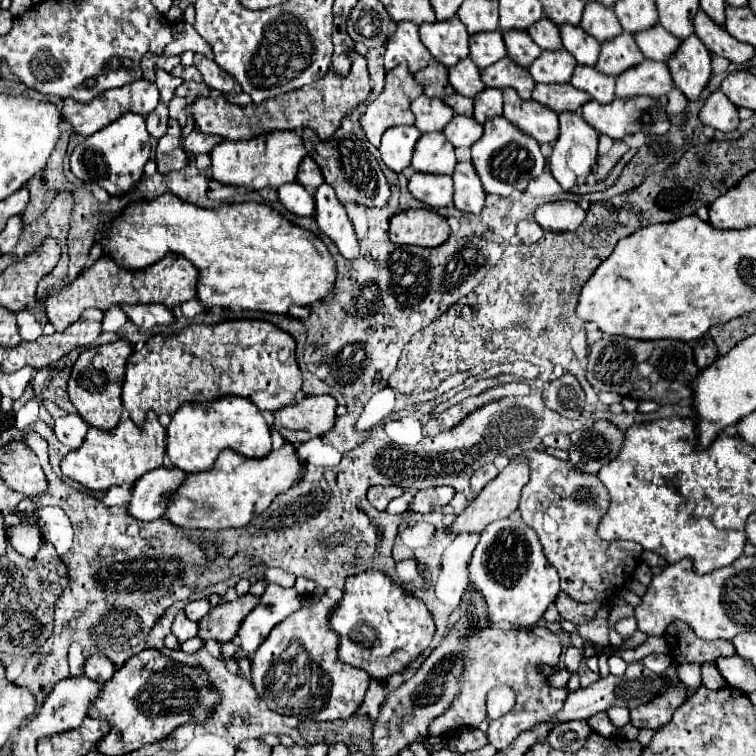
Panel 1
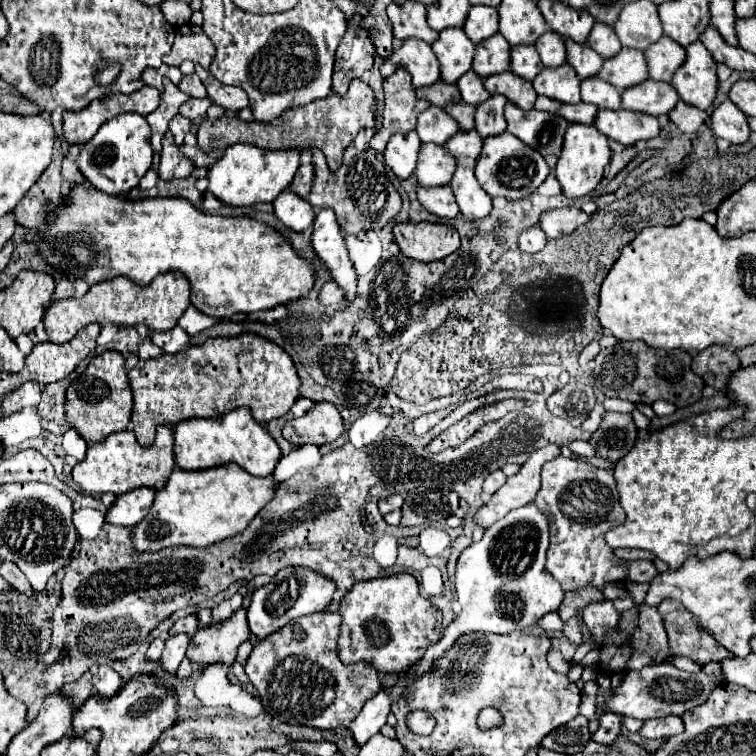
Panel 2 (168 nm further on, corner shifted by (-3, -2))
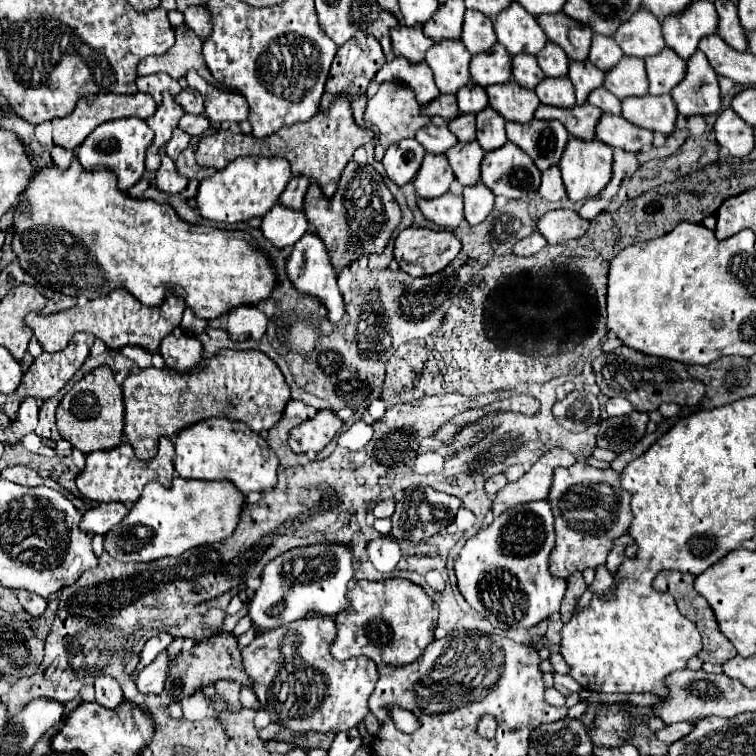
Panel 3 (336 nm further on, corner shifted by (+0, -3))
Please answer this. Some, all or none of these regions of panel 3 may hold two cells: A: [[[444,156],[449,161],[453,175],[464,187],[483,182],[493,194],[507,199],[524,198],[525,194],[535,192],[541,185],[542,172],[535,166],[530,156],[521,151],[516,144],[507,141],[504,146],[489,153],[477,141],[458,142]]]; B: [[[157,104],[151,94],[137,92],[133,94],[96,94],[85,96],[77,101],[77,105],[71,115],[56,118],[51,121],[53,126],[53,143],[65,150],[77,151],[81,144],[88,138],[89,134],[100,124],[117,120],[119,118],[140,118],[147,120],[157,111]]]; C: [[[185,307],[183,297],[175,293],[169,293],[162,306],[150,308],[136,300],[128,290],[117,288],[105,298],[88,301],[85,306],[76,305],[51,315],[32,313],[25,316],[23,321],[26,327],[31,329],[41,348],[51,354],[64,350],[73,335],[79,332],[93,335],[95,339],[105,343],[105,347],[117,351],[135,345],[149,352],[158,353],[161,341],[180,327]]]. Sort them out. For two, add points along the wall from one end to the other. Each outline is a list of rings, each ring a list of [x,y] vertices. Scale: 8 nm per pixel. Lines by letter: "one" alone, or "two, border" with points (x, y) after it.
A: two, border (485, 153), (479, 167), (480, 181)
B: one
C: one

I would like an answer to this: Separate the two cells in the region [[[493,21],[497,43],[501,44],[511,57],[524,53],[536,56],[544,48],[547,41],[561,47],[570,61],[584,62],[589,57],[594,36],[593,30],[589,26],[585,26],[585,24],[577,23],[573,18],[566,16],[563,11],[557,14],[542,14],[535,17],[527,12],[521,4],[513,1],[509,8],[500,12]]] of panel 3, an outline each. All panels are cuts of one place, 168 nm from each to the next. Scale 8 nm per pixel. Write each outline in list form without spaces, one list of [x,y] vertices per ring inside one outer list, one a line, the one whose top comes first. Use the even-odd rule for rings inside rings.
[[[515,1],[493,21],[497,43],[501,44],[511,57],[524,53],[536,56],[548,41],[537,17]]]
[[[563,11],[536,17],[548,41],[561,47],[570,61],[584,62],[588,59],[594,36],[589,26],[577,23],[573,18],[566,16]]]

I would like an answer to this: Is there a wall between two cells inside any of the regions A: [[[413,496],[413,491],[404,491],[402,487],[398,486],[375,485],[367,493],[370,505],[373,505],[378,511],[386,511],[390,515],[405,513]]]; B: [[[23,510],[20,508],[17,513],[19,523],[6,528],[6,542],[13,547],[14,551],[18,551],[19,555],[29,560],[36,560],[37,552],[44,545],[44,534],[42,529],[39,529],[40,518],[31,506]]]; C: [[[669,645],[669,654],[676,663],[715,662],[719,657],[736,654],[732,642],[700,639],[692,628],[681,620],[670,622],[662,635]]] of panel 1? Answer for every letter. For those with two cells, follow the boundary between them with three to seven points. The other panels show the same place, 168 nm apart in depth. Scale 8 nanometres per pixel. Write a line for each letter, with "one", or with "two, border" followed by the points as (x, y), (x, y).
A: two, border (405, 491), (393, 498), (385, 508), (386, 510)
B: one
C: one

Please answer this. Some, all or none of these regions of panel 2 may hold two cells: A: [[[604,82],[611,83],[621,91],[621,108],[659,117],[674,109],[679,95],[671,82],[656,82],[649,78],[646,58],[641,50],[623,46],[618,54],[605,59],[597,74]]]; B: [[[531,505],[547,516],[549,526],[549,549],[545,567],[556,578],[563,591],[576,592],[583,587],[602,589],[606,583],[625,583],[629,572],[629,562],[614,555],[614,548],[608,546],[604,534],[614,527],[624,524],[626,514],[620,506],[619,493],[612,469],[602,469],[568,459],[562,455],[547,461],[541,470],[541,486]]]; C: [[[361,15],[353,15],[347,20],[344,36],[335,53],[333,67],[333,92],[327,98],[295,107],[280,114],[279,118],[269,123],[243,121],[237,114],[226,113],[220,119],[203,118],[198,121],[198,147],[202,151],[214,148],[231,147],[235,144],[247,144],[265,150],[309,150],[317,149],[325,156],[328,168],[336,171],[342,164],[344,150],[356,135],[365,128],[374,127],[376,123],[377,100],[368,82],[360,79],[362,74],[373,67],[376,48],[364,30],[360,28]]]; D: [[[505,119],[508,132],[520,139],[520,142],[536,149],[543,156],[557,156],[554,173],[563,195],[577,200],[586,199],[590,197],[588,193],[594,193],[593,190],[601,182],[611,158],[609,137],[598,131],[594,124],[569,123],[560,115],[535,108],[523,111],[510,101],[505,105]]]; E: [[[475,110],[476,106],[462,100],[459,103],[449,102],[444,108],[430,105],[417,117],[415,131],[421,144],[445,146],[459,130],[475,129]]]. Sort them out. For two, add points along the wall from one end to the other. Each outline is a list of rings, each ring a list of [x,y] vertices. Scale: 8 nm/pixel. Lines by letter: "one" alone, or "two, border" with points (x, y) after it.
A: two, border (649, 78), (635, 84), (621, 91)
B: one
C: two, border (359, 78), (355, 77), (348, 84), (345, 93), (338, 94), (333, 92)
D: two, border (569, 123), (565, 128), (558, 156)
E: two, border (442, 108), (457, 122), (459, 129)

